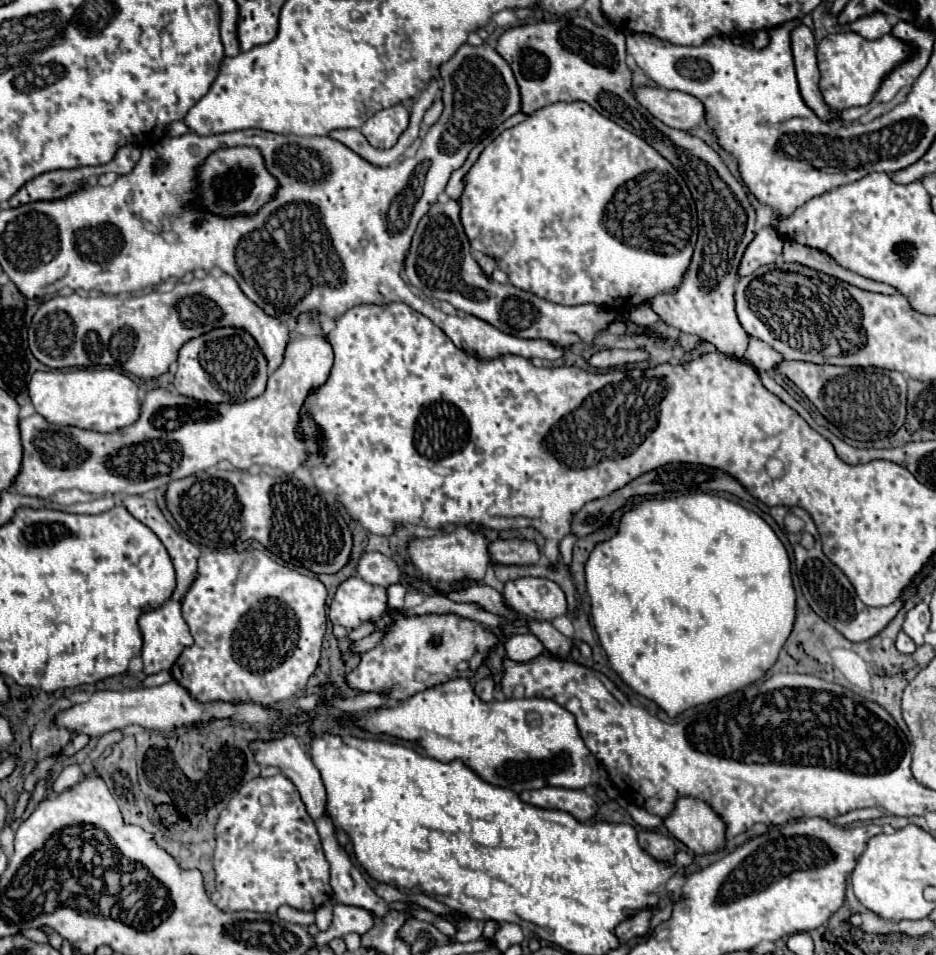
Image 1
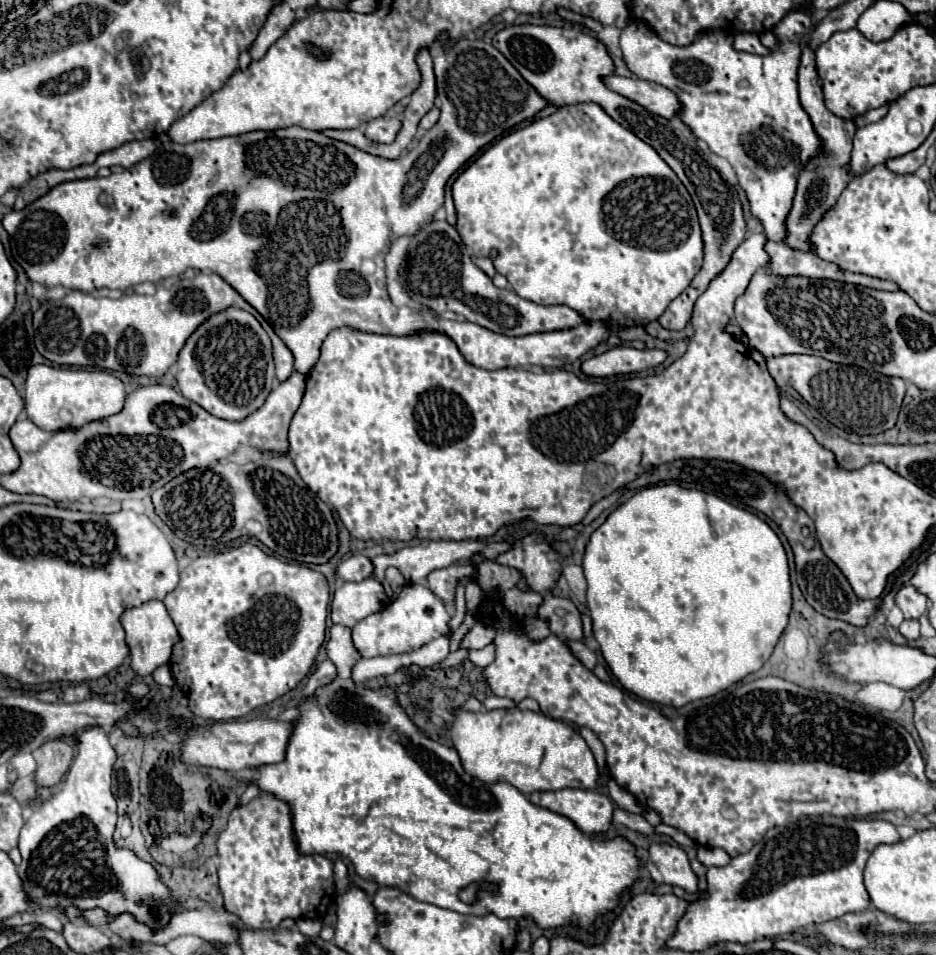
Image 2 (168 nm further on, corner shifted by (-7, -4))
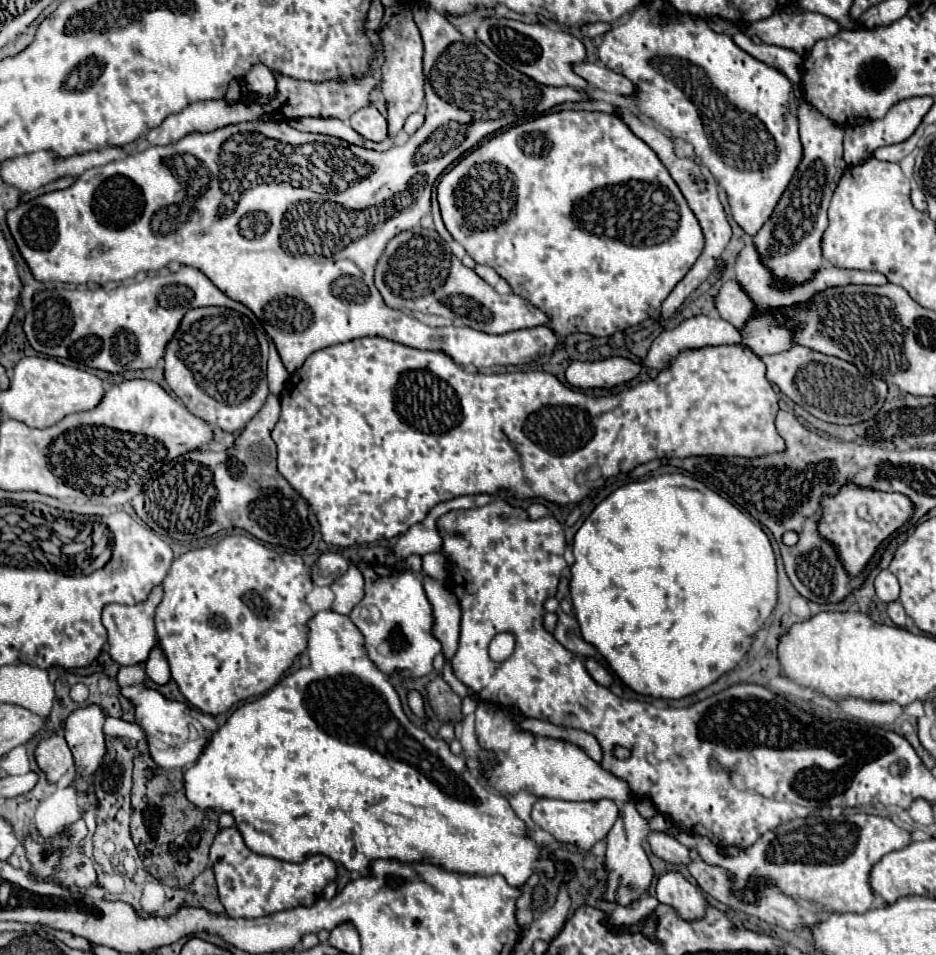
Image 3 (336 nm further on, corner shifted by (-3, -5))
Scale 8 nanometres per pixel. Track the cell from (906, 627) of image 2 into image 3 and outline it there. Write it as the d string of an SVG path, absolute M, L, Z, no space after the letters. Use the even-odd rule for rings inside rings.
M900 601L888 603L888 615L890 615L890 619L894 621L894 625L898 625L898 627L904 627L904 625L906 625L908 615L906 615L906 611L904 611L904 607L902 607Z

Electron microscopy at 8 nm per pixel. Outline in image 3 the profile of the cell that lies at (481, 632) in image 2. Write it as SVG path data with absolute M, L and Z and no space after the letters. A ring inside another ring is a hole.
M358 565L366 579L366 595L350 613L352 623L364 635L364 647L370 661L386 675L402 669L404 677L422 677L432 673L432 661L442 651L442 643L434 637L434 613L422 587L422 573L398 571L384 565Z

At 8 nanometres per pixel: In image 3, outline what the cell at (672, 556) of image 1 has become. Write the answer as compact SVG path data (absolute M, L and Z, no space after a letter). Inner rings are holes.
M668 473L650 477L646 481L634 481L616 489L608 499L604 499L586 523L578 529L574 537L574 557L572 579L570 579L570 595L574 603L574 613L580 623L582 637L598 649L598 653L608 661L610 669L636 693L656 697L656 699L682 699L686 695L698 693L700 689L718 681L724 673L732 671L748 653L756 635L764 629L766 619L772 615L778 603L778 575L776 575L776 557L770 545L768 535L748 519L740 509L722 499L718 493L706 489L702 483L682 475Z

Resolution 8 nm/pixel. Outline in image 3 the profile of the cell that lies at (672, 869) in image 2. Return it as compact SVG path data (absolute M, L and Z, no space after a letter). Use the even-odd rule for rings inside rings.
M666 871L658 877L656 897L660 903L672 905L680 917L702 917L706 909L706 901L696 885L692 885L682 873Z

